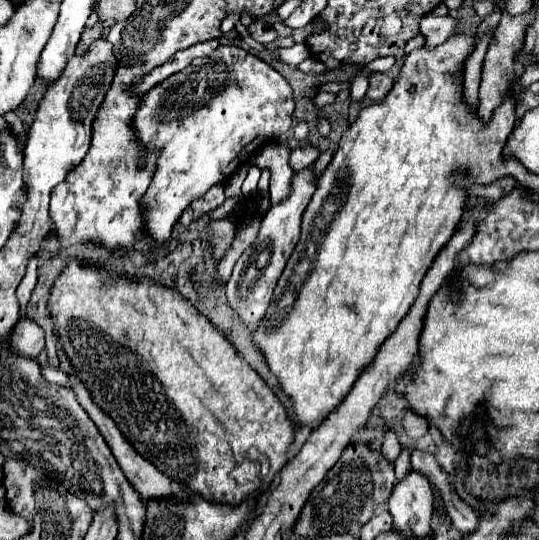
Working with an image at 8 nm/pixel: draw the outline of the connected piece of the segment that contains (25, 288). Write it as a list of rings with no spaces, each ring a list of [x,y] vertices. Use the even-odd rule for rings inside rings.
[[[37,254],[28,260],[26,273],[16,291],[20,303],[21,314],[24,316],[31,293],[37,283],[39,262],[40,258]]]

